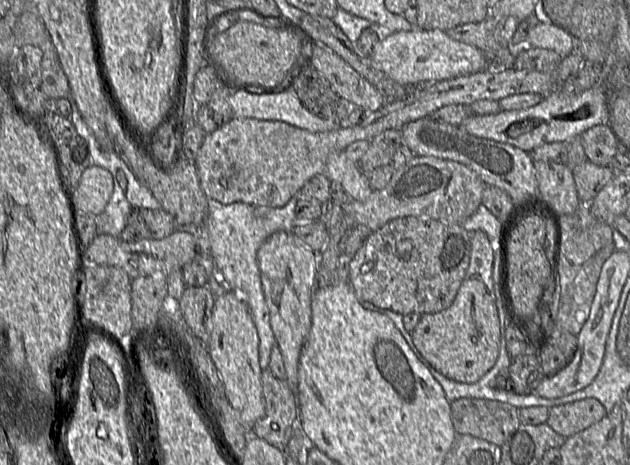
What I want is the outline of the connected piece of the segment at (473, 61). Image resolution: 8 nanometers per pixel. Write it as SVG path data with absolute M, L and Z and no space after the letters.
M420 28L382 35L374 46L371 59L387 76L407 87L468 76L488 67L484 53L478 48L451 38L446 31Z

